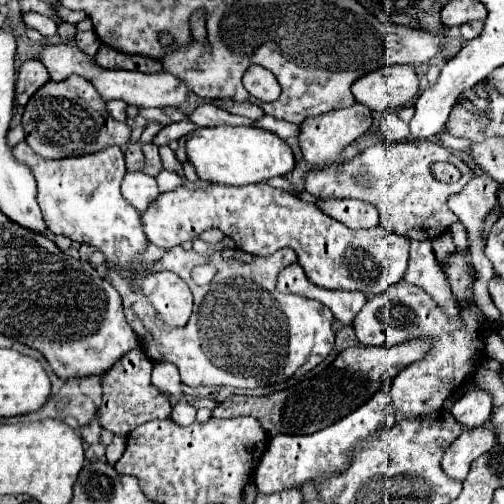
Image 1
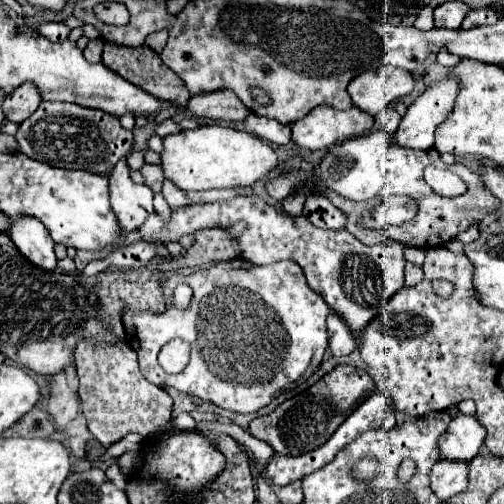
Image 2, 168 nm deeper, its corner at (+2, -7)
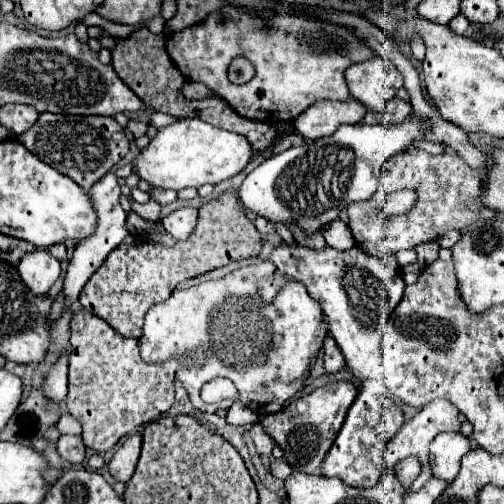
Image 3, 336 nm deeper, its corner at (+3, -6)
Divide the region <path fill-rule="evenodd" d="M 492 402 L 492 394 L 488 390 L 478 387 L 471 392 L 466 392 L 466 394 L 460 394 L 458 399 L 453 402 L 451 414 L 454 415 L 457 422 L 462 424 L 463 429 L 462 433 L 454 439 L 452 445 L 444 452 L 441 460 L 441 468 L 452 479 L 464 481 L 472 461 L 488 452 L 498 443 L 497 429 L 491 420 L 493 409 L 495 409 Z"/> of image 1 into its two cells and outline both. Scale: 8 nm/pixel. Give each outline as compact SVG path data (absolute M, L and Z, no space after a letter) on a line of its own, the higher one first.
M476 387L475 390L458 396L453 402L451 414L462 427L480 427L491 420L495 409L492 402L492 394L488 390Z
M493 420L481 424L480 427L463 427L462 433L444 452L441 468L452 479L464 481L472 461L488 452L497 443L497 429Z

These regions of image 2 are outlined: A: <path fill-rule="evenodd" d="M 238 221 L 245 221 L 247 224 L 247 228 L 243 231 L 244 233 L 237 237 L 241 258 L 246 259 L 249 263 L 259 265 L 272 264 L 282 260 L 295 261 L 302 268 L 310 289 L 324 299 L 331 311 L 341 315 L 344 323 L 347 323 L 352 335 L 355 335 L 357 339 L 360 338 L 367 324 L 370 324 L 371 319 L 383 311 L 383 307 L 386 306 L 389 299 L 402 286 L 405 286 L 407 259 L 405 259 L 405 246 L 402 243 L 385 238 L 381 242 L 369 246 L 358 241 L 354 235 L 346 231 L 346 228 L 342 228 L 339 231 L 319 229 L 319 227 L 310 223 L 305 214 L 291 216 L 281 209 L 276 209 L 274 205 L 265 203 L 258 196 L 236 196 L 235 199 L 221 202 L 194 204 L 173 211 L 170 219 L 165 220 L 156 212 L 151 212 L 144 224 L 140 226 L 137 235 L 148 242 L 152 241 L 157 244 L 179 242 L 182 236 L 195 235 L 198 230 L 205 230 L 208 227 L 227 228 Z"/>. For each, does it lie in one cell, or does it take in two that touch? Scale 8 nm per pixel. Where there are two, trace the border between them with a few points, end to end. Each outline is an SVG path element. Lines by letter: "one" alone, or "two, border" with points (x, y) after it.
A: one

